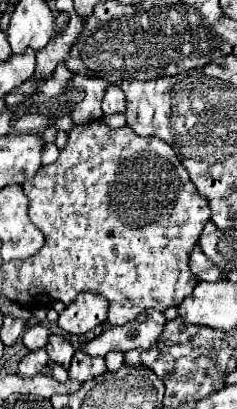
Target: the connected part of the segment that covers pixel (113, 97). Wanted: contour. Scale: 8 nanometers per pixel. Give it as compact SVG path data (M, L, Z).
M110 84L104 92L104 98L102 98L102 112L104 114L116 114L116 112L124 112L126 110L126 96L124 92Z

